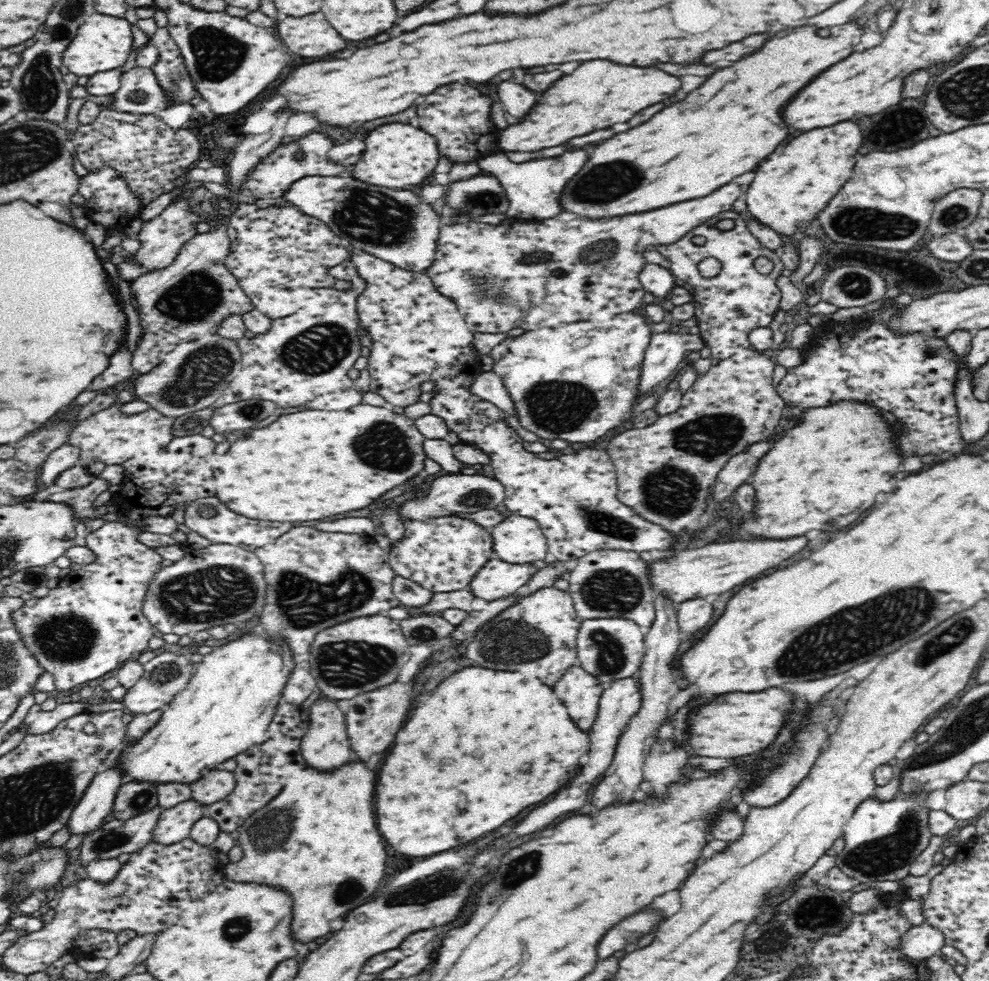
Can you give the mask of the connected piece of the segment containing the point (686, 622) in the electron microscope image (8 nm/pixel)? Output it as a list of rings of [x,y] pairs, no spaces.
[[[693,598],[678,605],[677,622],[684,638],[702,634],[712,622],[712,599]]]

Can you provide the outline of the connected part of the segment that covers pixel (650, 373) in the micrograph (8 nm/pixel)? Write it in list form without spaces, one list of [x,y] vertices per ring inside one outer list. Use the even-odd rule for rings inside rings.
[[[671,331],[653,334],[640,368],[638,394],[650,392],[664,382],[678,368],[686,350],[700,350],[704,345],[699,334]]]

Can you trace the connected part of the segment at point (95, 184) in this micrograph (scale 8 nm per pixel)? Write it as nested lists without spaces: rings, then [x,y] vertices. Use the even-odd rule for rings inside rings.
[[[109,167],[102,168],[96,173],[89,172],[85,177],[79,177],[78,192],[86,199],[84,208],[90,220],[96,221],[107,229],[117,227],[121,231],[136,216],[136,211],[140,212],[144,205],[133,192],[129,191],[126,181],[119,174]]]

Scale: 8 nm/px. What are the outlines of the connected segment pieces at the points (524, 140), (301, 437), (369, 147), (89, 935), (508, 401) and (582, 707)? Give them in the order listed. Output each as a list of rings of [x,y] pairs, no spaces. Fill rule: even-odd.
[[[606,60],[584,62],[572,74],[556,80],[556,84],[540,96],[536,106],[523,116],[524,120],[497,132],[493,152],[538,152],[542,148],[560,146],[570,138],[586,136],[598,128],[628,122],[638,110],[666,100],[678,88],[678,78],[656,68],[620,66]]]
[[[360,402],[343,411],[310,409],[286,414],[270,426],[252,430],[246,438],[232,442],[228,452],[219,456],[220,462],[213,476],[216,497],[236,514],[274,522],[322,520],[340,512],[360,510],[394,486],[414,478],[424,468],[425,440],[412,419],[394,414],[388,406]]]
[[[400,122],[378,126],[364,138],[364,144],[366,148],[360,162],[350,169],[351,177],[390,189],[403,189],[404,186],[410,186],[410,184],[424,185],[422,184],[424,178],[430,176],[430,172],[434,170],[440,158],[436,140],[430,134],[426,134],[420,128],[412,128],[410,124],[400,124]]]
[[[86,930],[80,938],[72,942],[69,952],[76,961],[96,957],[112,959],[119,953],[121,947],[116,935],[116,932],[107,930]]]
[[[493,370],[479,373],[474,378],[470,391],[472,391],[472,394],[476,394],[477,397],[494,404],[494,406],[498,407],[502,412],[506,412],[509,416],[516,416],[514,401],[510,398],[502,378]]]
[[[578,664],[566,670],[554,690],[566,704],[570,718],[578,724],[578,728],[588,730],[598,712],[601,683]]]

